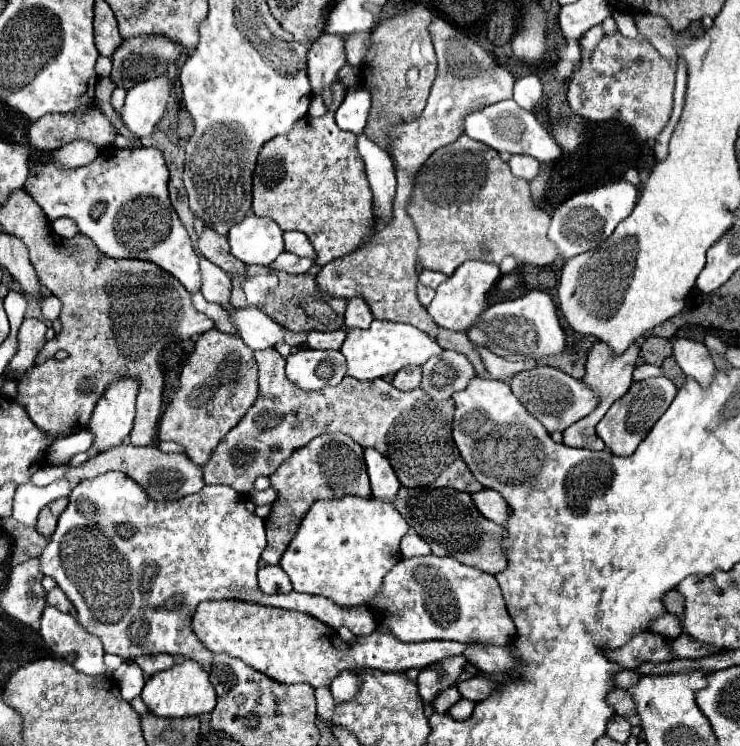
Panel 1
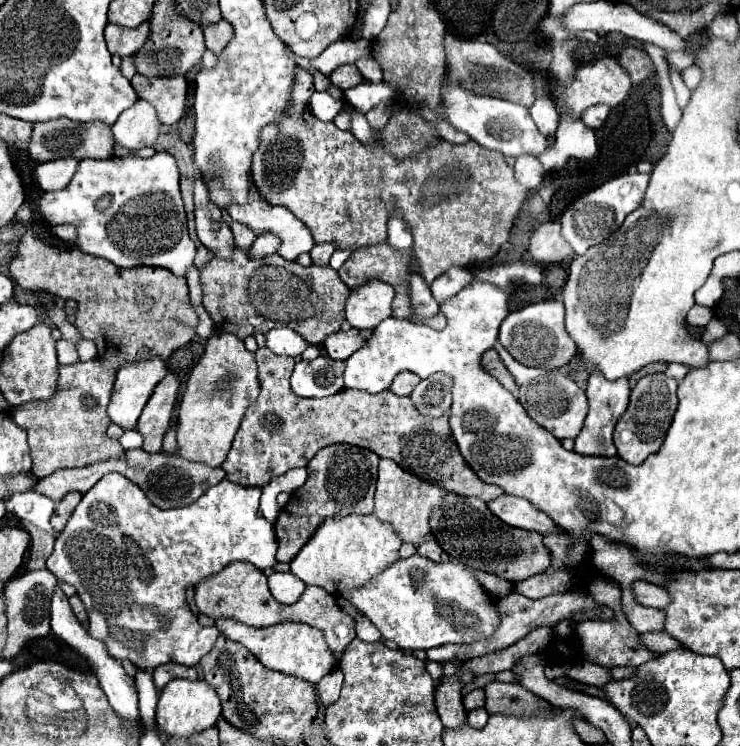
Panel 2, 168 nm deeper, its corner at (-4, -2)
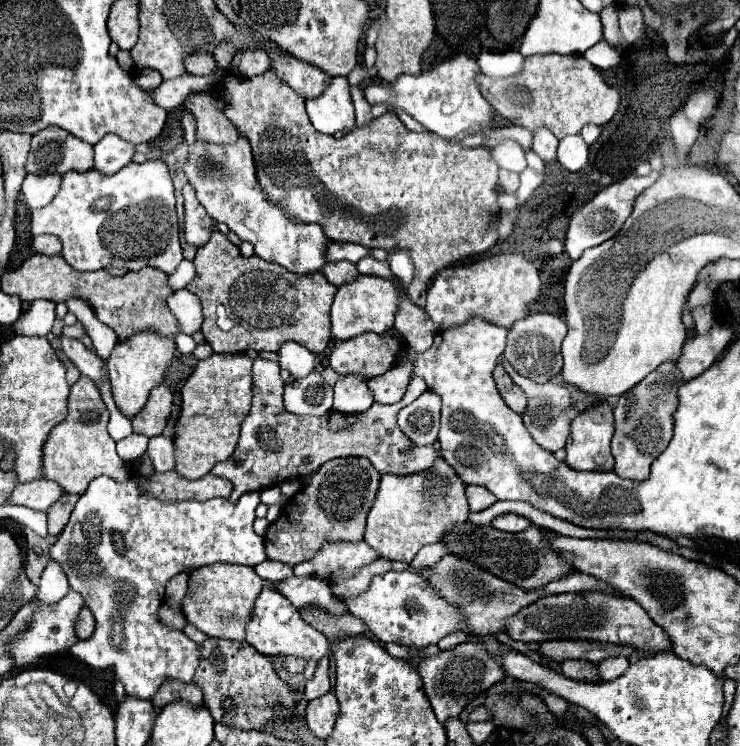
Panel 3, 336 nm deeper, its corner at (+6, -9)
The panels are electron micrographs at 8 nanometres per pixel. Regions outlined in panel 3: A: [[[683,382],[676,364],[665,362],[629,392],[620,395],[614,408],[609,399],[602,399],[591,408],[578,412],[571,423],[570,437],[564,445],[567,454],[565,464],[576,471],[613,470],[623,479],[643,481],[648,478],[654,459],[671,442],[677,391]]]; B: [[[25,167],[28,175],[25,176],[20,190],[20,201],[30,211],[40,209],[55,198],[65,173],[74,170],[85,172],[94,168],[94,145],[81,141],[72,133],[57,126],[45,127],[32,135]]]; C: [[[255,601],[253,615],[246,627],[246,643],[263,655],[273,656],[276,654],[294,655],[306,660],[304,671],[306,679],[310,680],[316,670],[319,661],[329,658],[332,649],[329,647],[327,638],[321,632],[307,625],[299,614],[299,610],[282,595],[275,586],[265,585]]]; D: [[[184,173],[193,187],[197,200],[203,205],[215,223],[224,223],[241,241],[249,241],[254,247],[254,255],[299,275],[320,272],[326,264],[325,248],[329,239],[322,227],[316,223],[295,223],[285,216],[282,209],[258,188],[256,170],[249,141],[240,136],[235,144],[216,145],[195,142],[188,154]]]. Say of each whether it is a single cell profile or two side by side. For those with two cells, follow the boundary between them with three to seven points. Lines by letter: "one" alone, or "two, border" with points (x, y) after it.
A: two, border (613, 408), (613, 434), (609, 443), (610, 452), (613, 457), (613, 469)
B: two, border (28, 174), (30, 172), (51, 172), (58, 173), (61, 176)
C: one
D: one

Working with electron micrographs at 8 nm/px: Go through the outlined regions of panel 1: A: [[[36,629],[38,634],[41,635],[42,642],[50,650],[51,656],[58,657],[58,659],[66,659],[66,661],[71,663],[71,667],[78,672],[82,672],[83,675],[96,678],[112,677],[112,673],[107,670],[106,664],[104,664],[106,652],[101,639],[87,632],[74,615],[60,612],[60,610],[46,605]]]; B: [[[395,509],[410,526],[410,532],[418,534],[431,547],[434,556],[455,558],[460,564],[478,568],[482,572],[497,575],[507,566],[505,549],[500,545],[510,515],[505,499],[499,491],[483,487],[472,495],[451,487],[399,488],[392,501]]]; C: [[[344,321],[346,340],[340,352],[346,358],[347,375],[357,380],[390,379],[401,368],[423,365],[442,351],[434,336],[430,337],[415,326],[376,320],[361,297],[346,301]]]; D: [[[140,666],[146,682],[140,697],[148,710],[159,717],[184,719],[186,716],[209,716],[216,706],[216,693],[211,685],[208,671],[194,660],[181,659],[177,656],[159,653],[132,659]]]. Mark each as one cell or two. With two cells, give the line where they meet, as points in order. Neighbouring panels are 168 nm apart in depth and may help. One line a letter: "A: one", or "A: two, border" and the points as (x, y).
A: one
B: two, border (471, 495), (472, 503), (481, 514), (487, 519), (503, 526)
C: two, border (375, 318), (365, 328), (344, 327)
D: two, border (178, 661), (166, 669), (155, 671), (146, 679)

